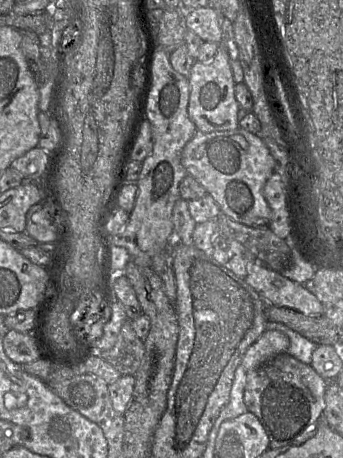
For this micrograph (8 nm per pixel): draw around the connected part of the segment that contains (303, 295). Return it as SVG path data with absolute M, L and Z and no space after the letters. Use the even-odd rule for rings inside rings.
M255 261L253 264L249 263L248 274L244 279L245 282L258 293L266 304L290 308L307 316L323 315L321 303L304 287L303 284L292 281L267 266L255 264Z

